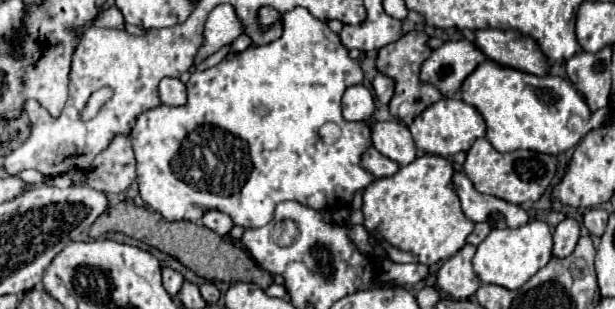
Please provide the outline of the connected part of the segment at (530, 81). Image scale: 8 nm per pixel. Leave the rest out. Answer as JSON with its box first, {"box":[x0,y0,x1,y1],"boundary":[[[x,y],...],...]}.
{"box":[462,60,592,154],"boundary":[[[494,60],[482,62],[464,82],[462,82],[462,100],[470,106],[474,106],[484,122],[486,122],[486,138],[498,152],[514,152],[514,150],[534,150],[544,154],[560,154],[568,148],[574,148],[582,136],[588,132],[588,122],[592,112],[588,110],[586,102],[580,98],[576,88],[560,78],[560,76],[534,76],[522,70],[506,68],[496,64]]]}

